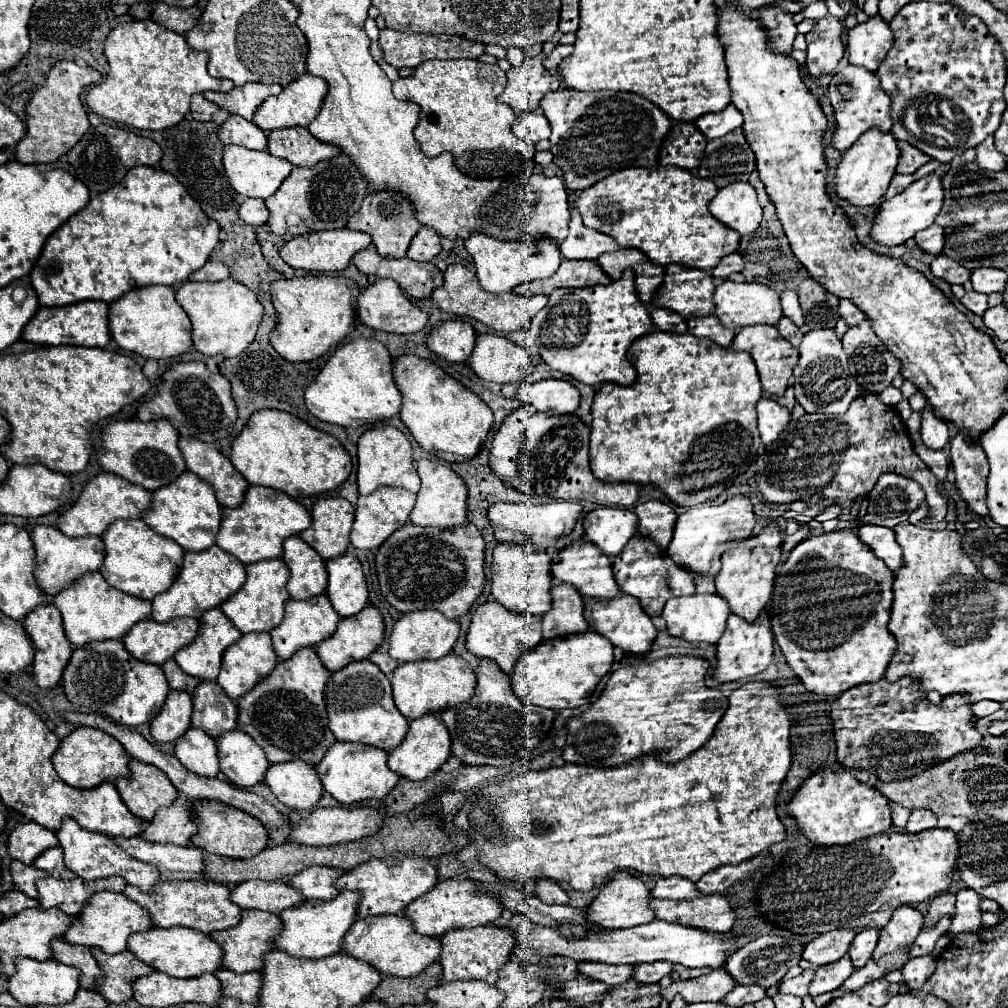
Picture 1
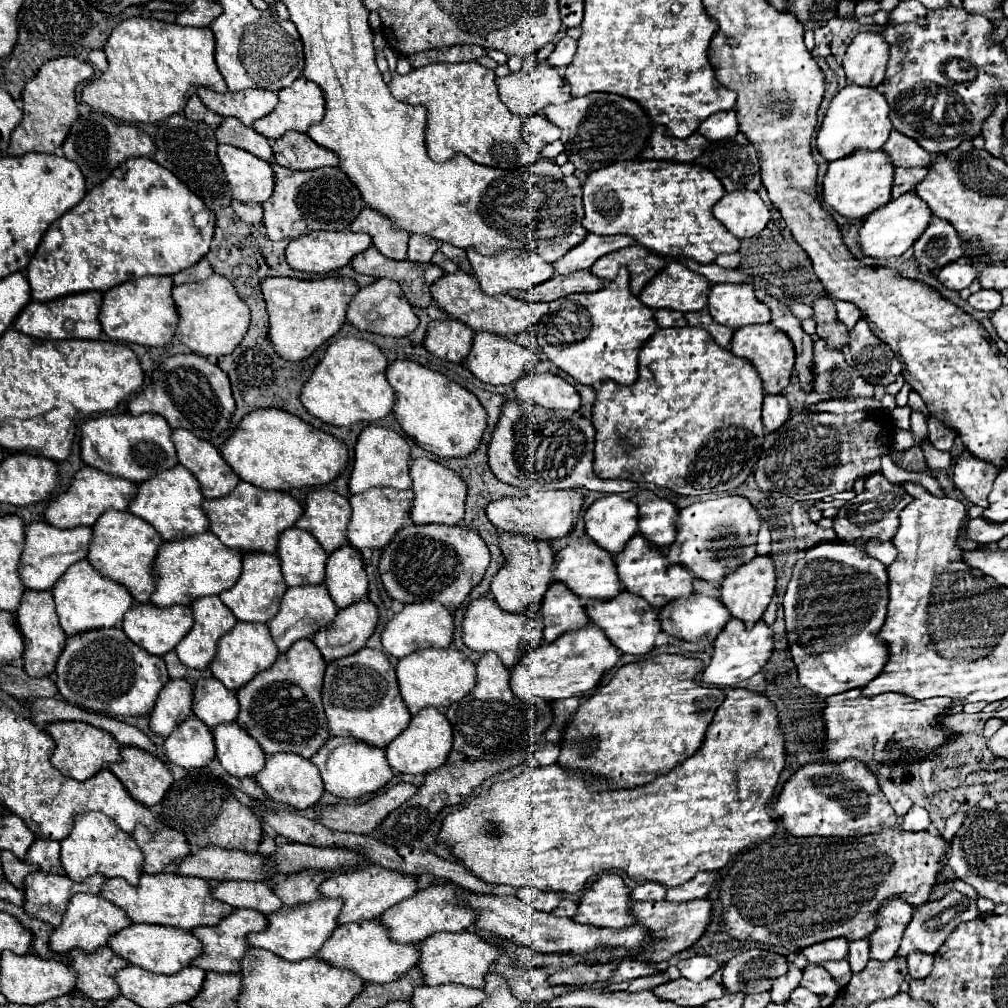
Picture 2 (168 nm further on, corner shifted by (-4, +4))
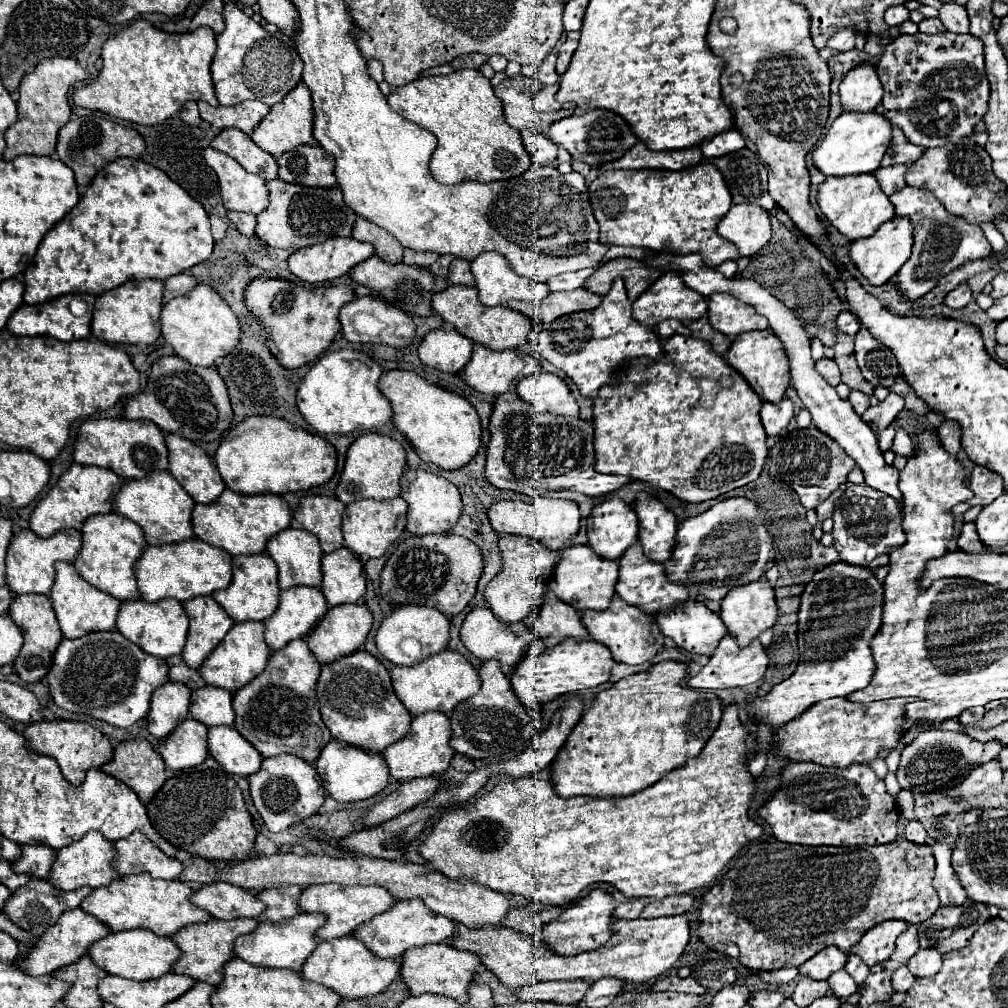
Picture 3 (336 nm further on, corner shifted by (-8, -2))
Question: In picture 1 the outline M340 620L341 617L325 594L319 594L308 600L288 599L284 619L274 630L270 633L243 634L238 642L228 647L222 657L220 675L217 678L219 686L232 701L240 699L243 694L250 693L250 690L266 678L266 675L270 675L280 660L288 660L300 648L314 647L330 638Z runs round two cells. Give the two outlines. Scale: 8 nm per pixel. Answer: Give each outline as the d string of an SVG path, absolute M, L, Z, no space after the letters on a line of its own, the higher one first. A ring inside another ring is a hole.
M319 594L308 600L288 599L284 619L269 634L278 659L288 660L300 648L314 647L334 634L341 617L325 594Z
M250 632L243 634L238 642L234 642L224 653L221 662L220 675L217 678L219 686L227 696L236 701L243 694L250 693L254 686L258 685L266 675L279 663L280 659L274 651L272 638L269 632Z

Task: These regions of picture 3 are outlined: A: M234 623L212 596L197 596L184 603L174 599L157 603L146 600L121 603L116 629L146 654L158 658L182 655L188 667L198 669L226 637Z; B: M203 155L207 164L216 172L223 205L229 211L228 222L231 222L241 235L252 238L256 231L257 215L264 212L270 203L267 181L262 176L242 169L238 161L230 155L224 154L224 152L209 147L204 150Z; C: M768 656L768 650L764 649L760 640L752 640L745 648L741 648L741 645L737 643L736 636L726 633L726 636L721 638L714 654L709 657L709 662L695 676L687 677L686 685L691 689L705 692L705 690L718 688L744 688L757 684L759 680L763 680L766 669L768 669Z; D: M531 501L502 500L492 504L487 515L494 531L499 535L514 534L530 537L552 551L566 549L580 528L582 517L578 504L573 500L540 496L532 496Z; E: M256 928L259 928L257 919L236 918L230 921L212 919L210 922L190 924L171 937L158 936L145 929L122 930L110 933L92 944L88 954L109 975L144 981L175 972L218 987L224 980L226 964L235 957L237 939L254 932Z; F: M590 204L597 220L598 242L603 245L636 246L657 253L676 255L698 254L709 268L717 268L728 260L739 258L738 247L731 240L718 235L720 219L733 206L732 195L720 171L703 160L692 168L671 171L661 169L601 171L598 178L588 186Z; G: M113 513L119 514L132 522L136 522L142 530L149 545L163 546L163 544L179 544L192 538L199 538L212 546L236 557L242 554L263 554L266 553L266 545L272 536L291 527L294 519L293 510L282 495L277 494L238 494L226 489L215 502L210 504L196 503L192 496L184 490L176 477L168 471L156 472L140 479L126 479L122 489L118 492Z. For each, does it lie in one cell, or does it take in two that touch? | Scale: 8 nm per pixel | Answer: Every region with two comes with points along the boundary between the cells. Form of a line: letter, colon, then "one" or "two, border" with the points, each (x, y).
A: two, border (183, 603), (183, 609), (188, 618), (188, 629), (181, 654)
B: two, border (229, 211), (245, 211), (256, 215)
C: one
D: one
E: two, border (171, 936), (171, 939), (181, 951), (181, 955), (171, 968), (172, 971)
F: one
G: two, border (197, 503), (191, 512), (191, 527), (197, 537)

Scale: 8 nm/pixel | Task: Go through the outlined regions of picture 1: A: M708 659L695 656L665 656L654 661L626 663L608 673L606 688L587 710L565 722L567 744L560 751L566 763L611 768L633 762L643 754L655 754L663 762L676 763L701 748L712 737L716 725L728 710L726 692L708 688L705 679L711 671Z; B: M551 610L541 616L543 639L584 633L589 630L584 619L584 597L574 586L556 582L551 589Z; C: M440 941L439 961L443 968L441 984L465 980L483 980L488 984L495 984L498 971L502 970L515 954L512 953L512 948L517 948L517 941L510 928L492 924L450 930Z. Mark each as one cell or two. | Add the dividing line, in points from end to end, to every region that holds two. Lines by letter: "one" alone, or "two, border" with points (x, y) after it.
A: one
B: one
C: one

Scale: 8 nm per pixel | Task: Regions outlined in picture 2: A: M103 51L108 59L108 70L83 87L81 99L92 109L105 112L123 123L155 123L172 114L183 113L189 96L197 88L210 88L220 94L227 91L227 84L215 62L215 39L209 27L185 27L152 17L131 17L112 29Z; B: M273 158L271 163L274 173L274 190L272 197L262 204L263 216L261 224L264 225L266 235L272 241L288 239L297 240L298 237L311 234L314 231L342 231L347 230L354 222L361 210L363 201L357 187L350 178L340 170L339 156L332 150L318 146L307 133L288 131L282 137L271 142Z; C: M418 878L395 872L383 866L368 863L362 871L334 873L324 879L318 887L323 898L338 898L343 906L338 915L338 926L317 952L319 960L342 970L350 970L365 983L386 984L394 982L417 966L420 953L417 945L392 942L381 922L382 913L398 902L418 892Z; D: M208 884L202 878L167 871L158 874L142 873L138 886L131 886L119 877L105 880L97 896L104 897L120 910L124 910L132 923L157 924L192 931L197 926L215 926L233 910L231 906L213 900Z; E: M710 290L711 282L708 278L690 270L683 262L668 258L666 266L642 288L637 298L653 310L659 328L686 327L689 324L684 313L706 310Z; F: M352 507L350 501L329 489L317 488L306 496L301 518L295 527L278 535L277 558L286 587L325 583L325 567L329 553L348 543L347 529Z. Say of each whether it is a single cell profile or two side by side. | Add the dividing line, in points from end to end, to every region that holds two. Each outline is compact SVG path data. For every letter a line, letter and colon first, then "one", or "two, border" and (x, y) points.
A: one
B: two, border (274, 163), (299, 170), (315, 169), (324, 166), (338, 167)
C: two, border (378, 919), (360, 919), (339, 925)
D: one
E: two, border (653, 310), (668, 308), (683, 313)
F: two, border (295, 527), (305, 529), (328, 553)

